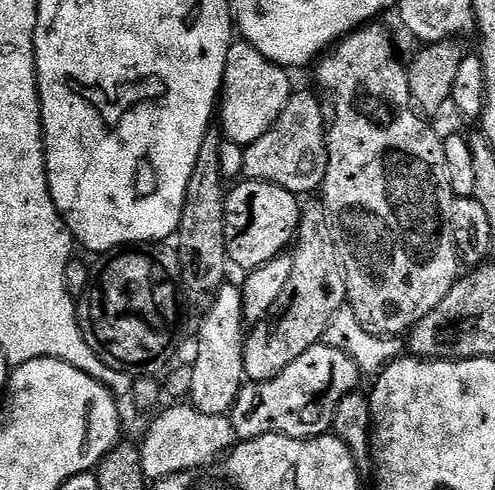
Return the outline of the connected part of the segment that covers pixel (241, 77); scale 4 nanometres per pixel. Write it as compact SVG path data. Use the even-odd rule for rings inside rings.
M233 40L226 55L224 84L218 98L218 125L227 140L247 147L262 139L262 135L266 135L266 131L274 127L278 115L282 115L282 107L286 107L294 92L288 73L285 66L266 59L262 51L258 51L247 41Z

